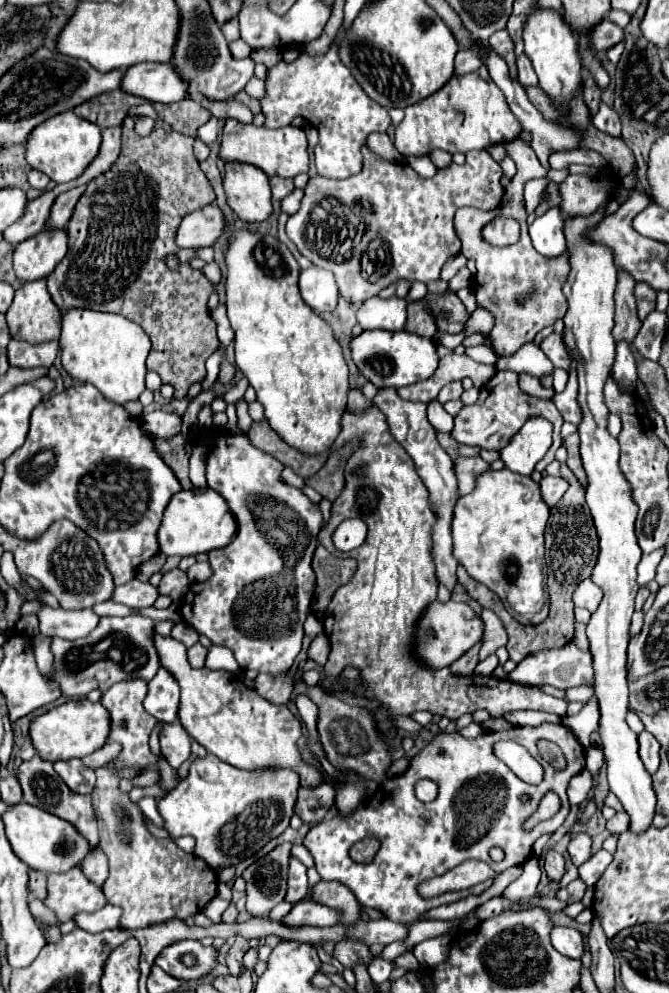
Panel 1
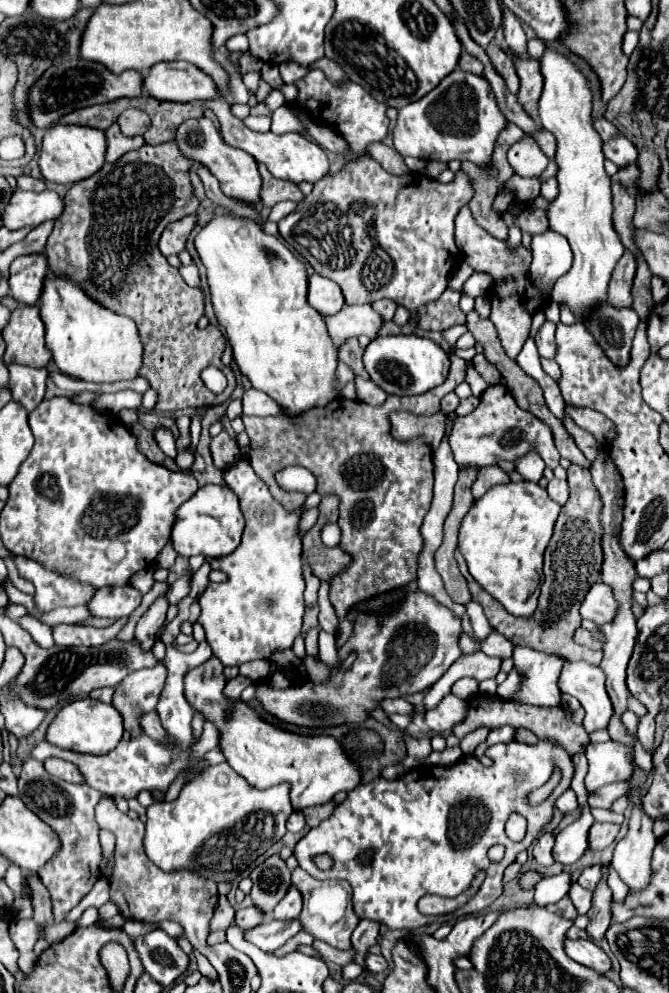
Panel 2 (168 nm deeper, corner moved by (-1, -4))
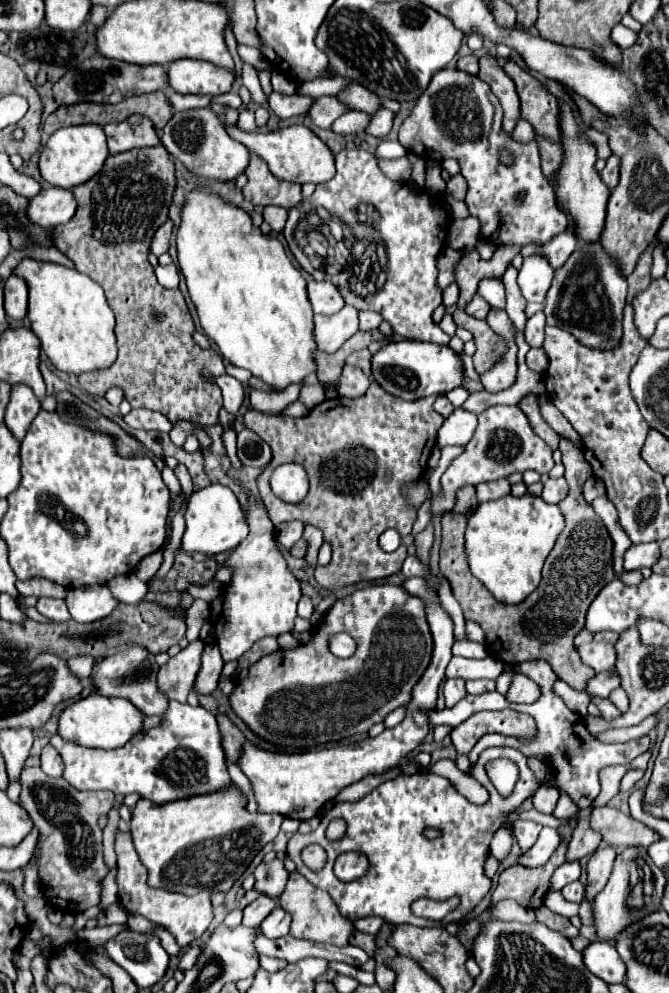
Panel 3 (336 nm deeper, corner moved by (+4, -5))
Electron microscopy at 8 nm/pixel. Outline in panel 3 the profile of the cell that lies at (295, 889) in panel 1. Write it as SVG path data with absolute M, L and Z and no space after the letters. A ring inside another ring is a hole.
M279 906L261 922L261 932L275 940L275 938L281 938L281 936L287 936L289 934L289 924L291 924L291 916L287 912L283 912Z

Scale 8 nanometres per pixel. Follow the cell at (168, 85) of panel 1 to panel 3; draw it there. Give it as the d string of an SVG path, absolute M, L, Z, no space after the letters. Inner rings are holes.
M177 60L167 70L169 84L181 94L219 96L231 90L235 72L203 60Z

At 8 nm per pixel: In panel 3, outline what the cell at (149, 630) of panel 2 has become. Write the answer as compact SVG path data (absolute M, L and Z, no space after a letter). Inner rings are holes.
M135 646L133 650L125 650L123 654L115 654L115 656L109 656L109 658L95 662L93 672L91 672L93 682L95 682L95 690L101 696L121 696L121 698L131 700L147 716L163 714L169 706L169 698L157 686L155 674L159 670L159 664L149 658L151 658L151 654L143 646Z

